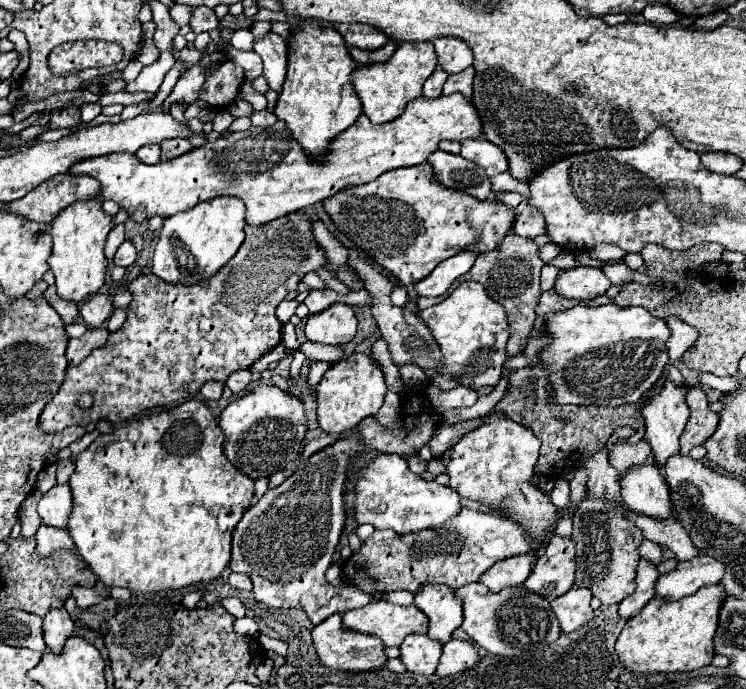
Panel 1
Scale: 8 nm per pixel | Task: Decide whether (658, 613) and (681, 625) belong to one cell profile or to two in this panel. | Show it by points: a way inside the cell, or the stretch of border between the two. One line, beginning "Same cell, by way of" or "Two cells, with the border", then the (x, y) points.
Same cell, by way of (676, 616)

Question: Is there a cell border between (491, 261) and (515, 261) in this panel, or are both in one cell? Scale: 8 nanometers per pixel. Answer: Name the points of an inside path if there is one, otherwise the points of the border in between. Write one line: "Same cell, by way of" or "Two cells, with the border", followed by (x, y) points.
Same cell, by way of (503, 262)

